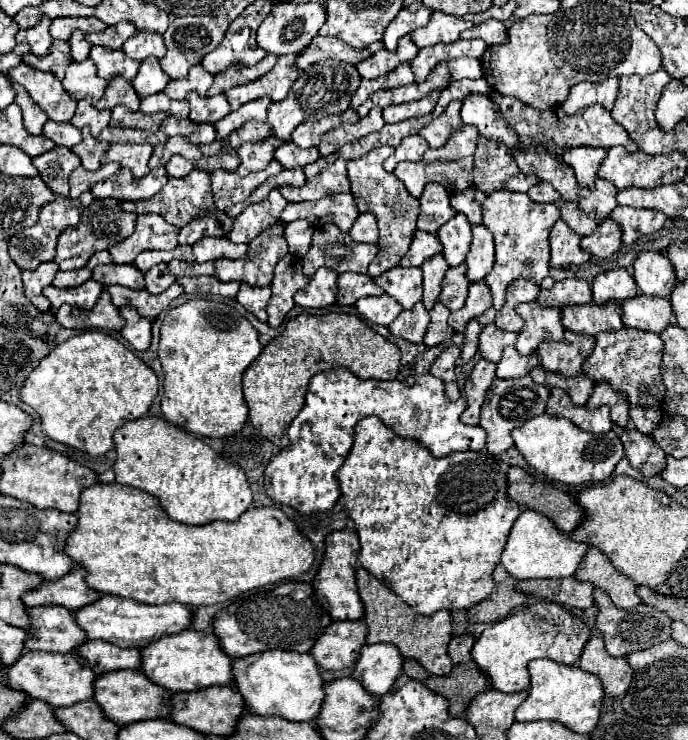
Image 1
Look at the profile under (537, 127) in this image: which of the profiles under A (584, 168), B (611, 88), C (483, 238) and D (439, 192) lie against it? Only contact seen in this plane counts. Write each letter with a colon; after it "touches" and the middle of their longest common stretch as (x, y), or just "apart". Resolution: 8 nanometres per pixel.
A: touches (585, 146)
B: touches (583, 109)
C: apart
D: apart

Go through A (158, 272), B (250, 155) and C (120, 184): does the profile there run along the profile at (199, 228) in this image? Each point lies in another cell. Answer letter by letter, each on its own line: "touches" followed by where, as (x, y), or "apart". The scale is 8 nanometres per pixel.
A: apart
B: apart
C: apart

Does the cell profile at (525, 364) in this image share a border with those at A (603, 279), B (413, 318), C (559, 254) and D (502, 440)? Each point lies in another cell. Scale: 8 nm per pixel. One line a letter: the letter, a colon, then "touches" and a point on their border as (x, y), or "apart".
A: apart
B: apart
C: apart
D: touches (512, 377)

